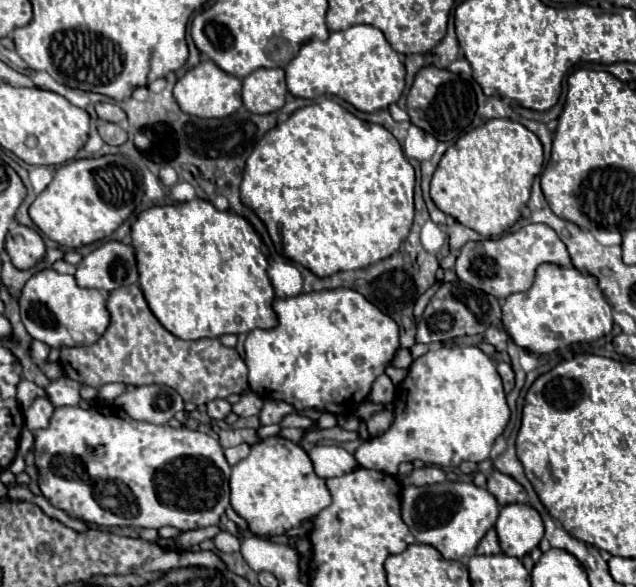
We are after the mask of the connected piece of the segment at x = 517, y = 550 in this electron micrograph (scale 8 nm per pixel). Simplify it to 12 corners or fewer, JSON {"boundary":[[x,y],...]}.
{"boundary":[[528,503],[504,505],[494,527],[502,551],[518,559],[544,537]]}

